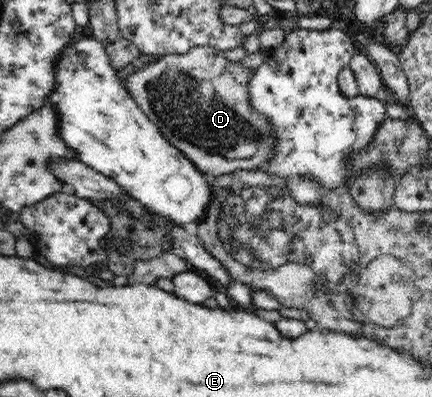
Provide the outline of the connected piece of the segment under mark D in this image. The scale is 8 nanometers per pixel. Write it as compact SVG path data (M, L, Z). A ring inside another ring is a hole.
M210 46L192 47L186 54L167 54L121 81L164 138L209 177L236 170L256 171L276 146L267 118L254 110L248 79L254 68L224 57Z

